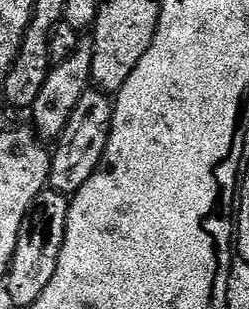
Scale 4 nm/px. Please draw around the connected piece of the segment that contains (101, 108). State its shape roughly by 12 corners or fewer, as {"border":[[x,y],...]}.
{"border":[[81,95],[51,153],[50,188],[74,195],[109,143],[113,101]]}

